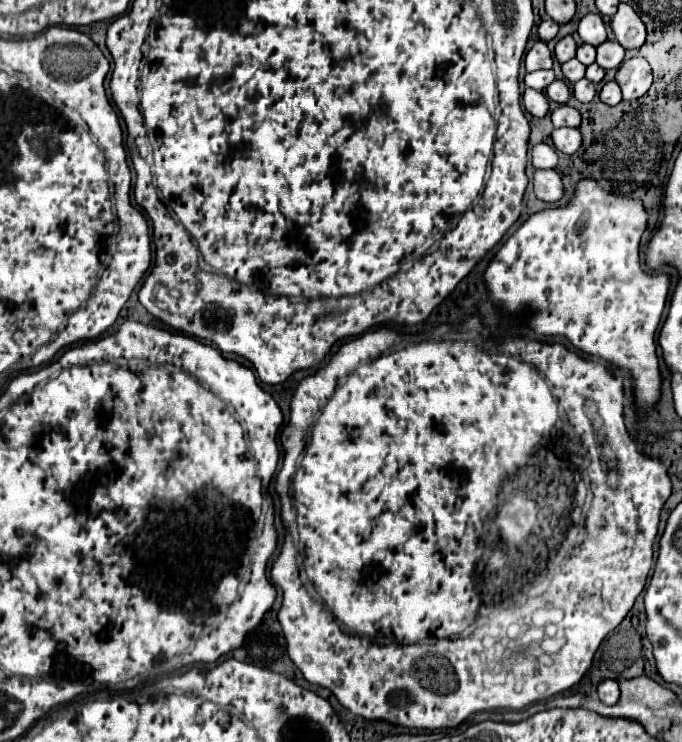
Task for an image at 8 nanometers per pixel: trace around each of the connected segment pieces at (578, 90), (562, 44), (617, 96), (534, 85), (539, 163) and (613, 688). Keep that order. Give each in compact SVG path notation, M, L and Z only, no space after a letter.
M581 79L573 85L573 95L577 101L581 103L589 103L595 97L595 83L591 83L589 79Z
M565 35L565 37L563 37L561 41L557 41L557 45L555 45L555 57L559 59L559 63L565 63L565 61L569 61L569 59L575 57L575 49L577 49L575 39L573 39L571 35Z
M609 81L603 85L601 93L599 93L599 99L607 105L617 105L621 101L621 89L617 85L617 81Z
M541 69L541 71L525 75L525 85L531 89L537 89L537 91L543 91L551 81L555 81L553 69Z
M537 143L531 151L531 161L537 169L553 169L557 165L557 153L551 145Z
M603 679L597 687L597 693L599 693L599 699L607 705L615 705L617 699L619 699L619 685L615 679Z

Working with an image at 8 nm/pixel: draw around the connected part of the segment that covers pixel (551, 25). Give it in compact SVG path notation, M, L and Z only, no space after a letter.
M545 19L541 25L539 25L539 39L541 41L551 41L559 31L559 25L553 21L553 19Z

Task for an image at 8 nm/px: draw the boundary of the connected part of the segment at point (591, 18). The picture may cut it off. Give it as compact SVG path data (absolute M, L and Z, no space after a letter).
M587 13L581 21L579 21L579 37L585 41L585 43L591 43L591 45L601 45L605 39L607 39L607 29L601 21L599 15L595 13Z

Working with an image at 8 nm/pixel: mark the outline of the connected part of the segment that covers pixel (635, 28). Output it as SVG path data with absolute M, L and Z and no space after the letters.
M619 3L617 13L611 17L611 29L615 39L625 49L639 49L645 43L645 23L641 21L641 15L627 3Z

